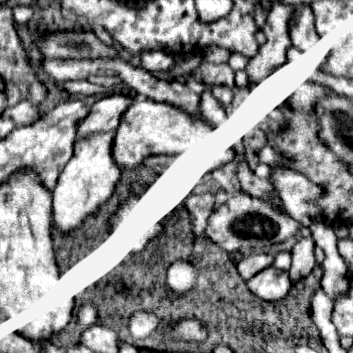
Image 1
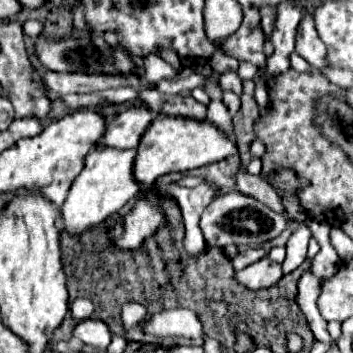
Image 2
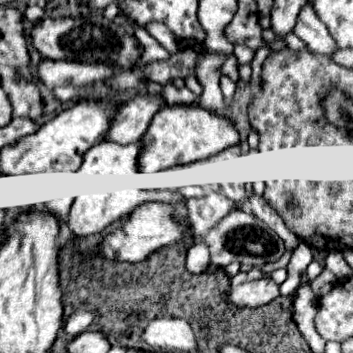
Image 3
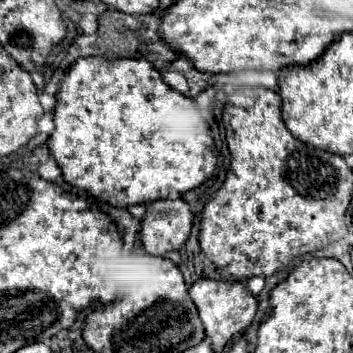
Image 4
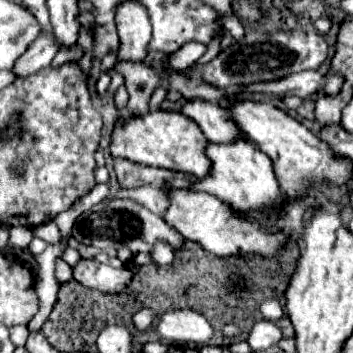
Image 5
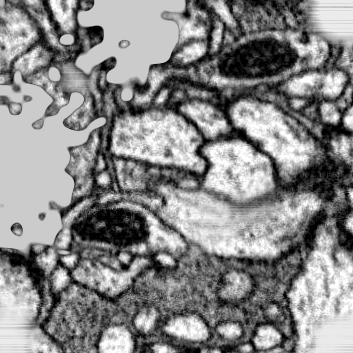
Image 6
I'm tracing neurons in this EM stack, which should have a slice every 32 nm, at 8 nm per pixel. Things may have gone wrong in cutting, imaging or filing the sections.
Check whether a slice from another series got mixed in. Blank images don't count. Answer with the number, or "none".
4

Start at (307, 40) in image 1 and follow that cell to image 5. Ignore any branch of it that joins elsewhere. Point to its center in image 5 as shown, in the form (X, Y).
(38, 56)

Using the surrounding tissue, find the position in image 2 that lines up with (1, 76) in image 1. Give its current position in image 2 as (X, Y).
(11, 88)

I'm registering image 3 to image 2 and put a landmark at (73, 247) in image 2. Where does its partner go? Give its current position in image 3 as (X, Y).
(74, 259)

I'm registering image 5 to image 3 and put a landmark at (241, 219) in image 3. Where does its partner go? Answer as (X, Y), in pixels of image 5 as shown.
(122, 203)

